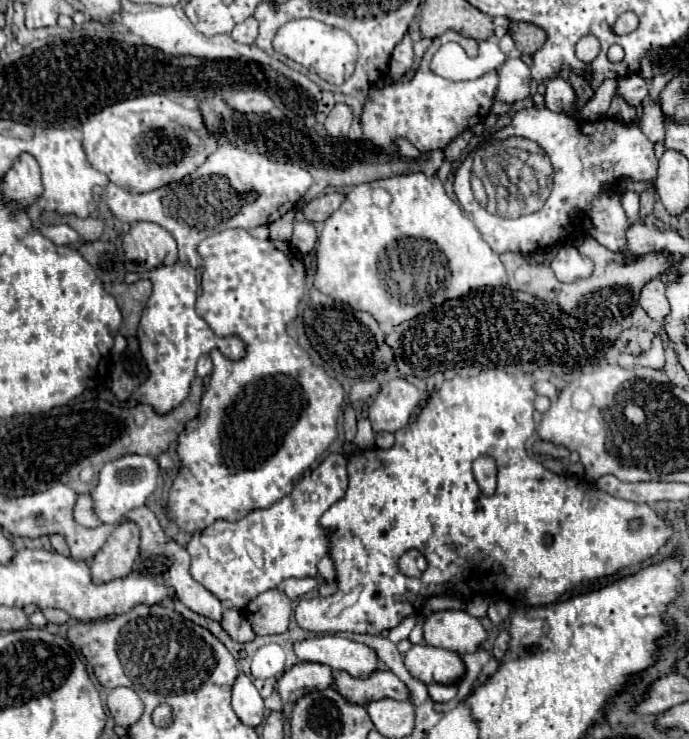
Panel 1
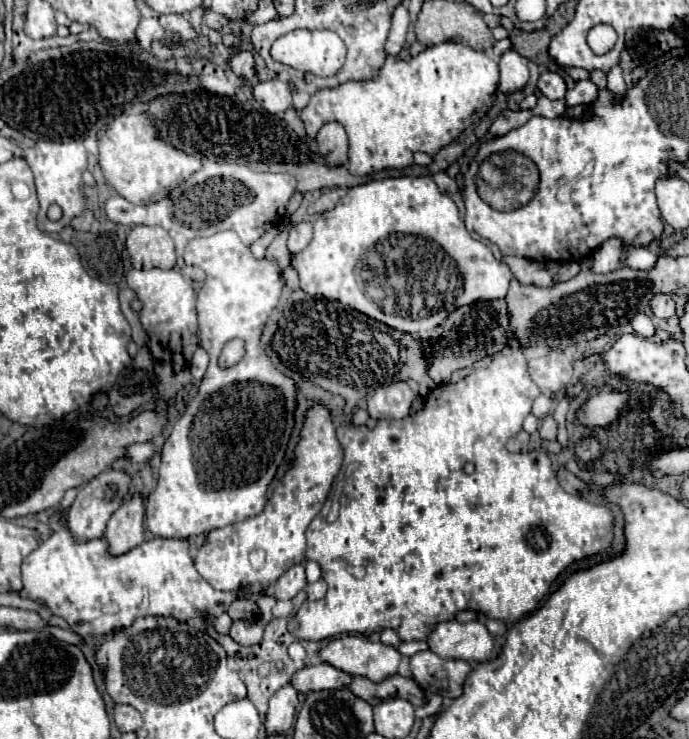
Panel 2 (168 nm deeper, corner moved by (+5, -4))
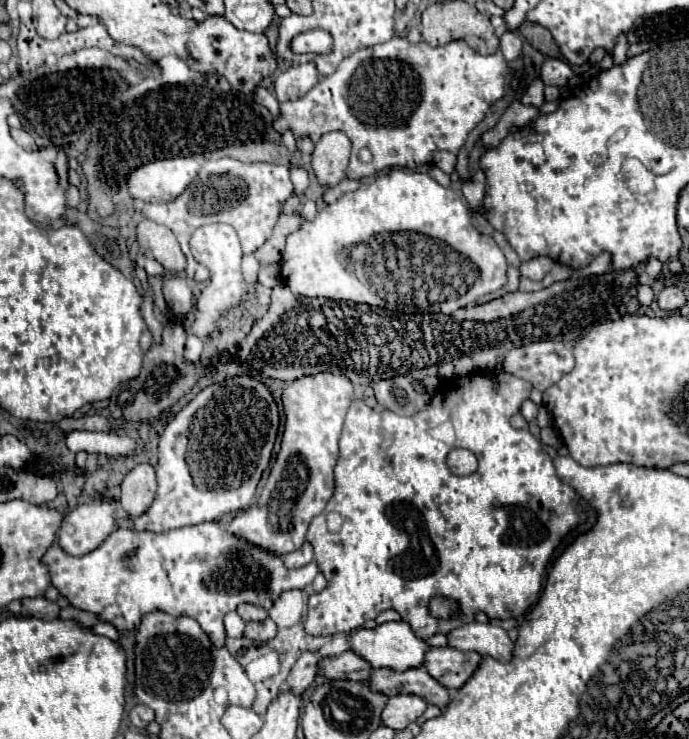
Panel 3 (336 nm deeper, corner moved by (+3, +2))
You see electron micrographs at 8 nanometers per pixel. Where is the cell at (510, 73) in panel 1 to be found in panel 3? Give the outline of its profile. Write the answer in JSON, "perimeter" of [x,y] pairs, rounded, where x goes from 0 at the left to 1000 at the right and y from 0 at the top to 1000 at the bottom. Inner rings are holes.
{"perimeter":[[[736,41],[736,43],[727,46],[727,62],[724,62],[724,68],[727,68],[727,73],[736,81],[750,78],[750,73],[756,73],[756,62],[759,62],[759,54],[756,54],[753,46],[747,46],[742,41]]]}

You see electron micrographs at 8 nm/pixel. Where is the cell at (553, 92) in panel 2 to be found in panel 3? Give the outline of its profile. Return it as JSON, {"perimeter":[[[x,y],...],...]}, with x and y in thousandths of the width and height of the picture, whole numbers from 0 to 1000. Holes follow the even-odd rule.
{"perimeter":[[[794,78],[791,87],[785,89],[785,106],[797,116],[823,116],[826,106],[832,103],[826,87],[811,78]]]}

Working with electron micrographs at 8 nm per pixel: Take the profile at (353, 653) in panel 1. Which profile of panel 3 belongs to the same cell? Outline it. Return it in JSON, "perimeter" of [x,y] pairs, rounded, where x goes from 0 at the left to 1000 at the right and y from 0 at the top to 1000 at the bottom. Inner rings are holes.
{"perimeter":[[[559,842],[541,853],[518,853],[509,858],[509,880],[518,880],[527,890],[536,890],[536,899],[541,904],[570,904],[570,907],[594,907],[608,904],[617,896],[617,882],[623,880],[623,871],[611,863],[605,863],[591,842]]]}

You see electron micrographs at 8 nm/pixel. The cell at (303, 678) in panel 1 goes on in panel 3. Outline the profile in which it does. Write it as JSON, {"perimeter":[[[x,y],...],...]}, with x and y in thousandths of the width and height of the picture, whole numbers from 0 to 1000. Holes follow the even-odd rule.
{"perimeter":[[[512,880],[472,890],[463,907],[466,915],[480,920],[521,920],[521,923],[536,923],[538,909],[541,909],[538,899],[530,890],[518,888]]]}

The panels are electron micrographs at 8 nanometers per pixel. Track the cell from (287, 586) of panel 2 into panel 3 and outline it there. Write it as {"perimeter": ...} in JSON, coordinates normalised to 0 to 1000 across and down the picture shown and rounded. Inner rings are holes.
{"perimeter":[[[440,733],[437,742],[419,747],[411,752],[411,760],[417,769],[431,769],[431,766],[443,766],[454,758],[454,739],[448,733]]]}

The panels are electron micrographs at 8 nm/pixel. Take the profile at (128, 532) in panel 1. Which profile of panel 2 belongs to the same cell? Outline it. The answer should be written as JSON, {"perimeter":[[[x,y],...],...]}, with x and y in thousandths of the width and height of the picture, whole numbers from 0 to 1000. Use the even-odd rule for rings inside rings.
{"perimeter":[[[202,671],[179,679],[170,693],[164,693],[149,731],[158,736],[155,747],[161,752],[176,752],[208,733],[208,677]]]}

